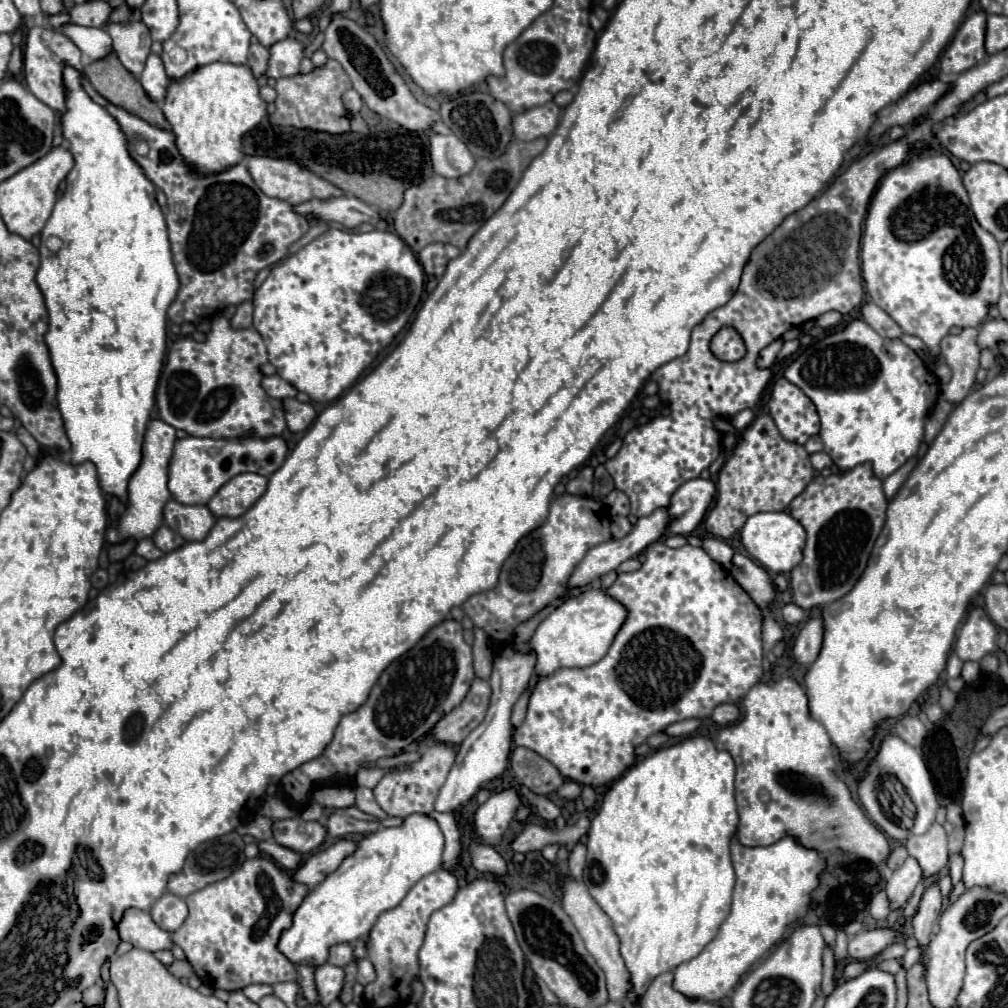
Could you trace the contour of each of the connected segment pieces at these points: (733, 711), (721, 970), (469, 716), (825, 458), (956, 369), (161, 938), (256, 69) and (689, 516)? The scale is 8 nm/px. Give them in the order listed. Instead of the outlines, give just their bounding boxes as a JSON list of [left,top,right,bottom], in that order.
[[712,703,740,725],[672,837,826,1001],[430,679,490,745],[810,452,833,471],[940,327,980,403],[116,909,170,951],[248,43,268,77],[668,477,716,535]]

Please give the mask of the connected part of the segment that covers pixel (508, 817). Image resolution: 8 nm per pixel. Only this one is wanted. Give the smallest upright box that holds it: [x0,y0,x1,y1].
[474,787,520,845]

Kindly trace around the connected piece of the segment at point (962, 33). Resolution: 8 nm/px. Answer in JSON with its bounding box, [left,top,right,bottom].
[940,13,986,75]

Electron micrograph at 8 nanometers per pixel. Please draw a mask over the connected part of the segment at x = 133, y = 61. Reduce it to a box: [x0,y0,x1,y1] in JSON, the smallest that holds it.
[106,21,150,77]

